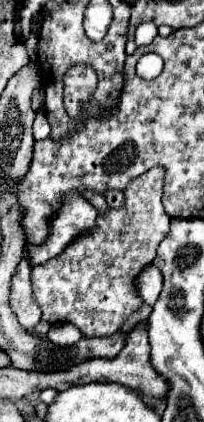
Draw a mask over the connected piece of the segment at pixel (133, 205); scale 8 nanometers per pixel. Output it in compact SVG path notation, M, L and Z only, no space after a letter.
M155 166L153 170L147 170L145 174L137 176L125 194L125 208L123 210L109 210L107 214L97 218L97 230L91 234L83 234L73 244L69 244L59 256L33 266L31 272L31 284L33 284L33 296L37 298L43 320L49 324L63 324L69 322L81 330L83 336L111 336L119 332L119 328L127 322L127 318L137 312L143 304L141 294L137 292L135 278L141 274L145 266L149 266L157 254L157 246L161 238L165 238L165 232L169 232L171 216L163 210L161 204L161 192L163 192L163 180L165 170Z

